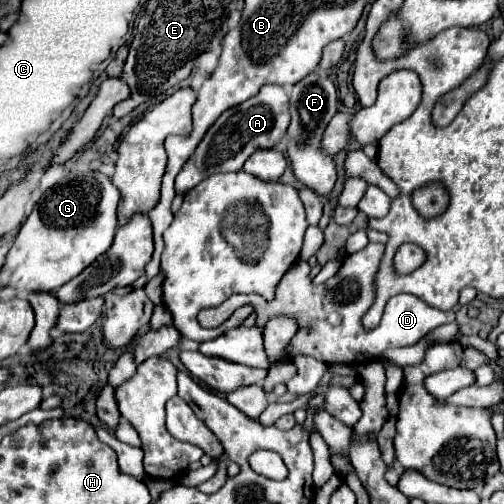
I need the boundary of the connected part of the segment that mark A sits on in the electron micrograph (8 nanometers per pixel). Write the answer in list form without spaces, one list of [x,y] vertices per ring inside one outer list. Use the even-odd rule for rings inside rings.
[[[263,86],[253,98],[245,100],[243,104],[237,104],[229,110],[225,110],[215,124],[207,130],[203,140],[199,142],[197,150],[175,180],[175,192],[185,194],[193,186],[197,186],[205,176],[219,174],[219,172],[237,172],[243,168],[245,160],[259,148],[275,148],[288,128],[289,121],[289,94],[283,86]]]

